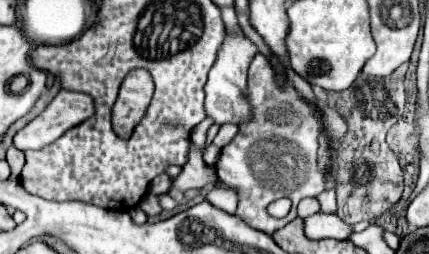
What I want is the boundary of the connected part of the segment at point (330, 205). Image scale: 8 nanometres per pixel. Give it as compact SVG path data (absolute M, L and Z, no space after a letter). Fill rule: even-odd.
M332 189L320 193L318 195L318 201L320 201L324 213L336 213L336 193Z

